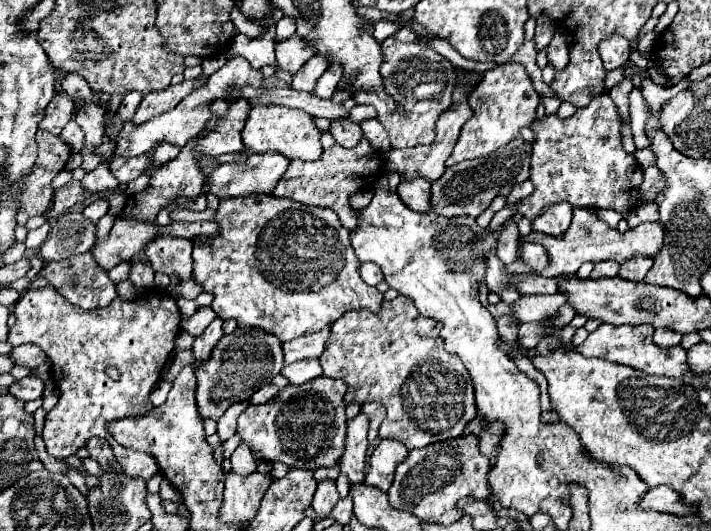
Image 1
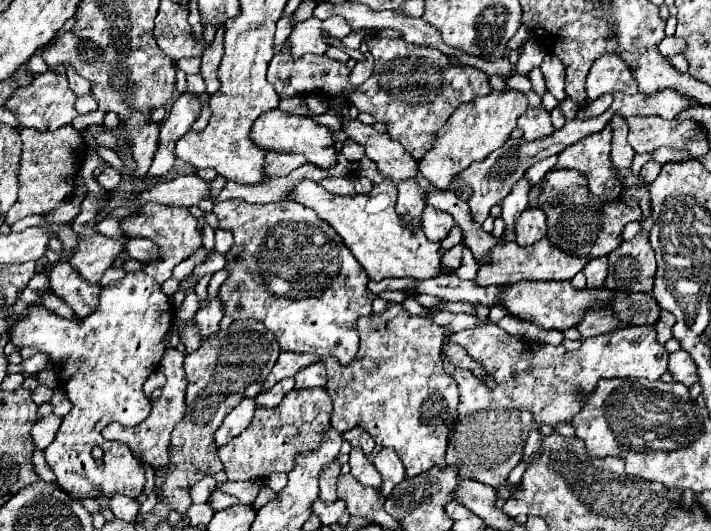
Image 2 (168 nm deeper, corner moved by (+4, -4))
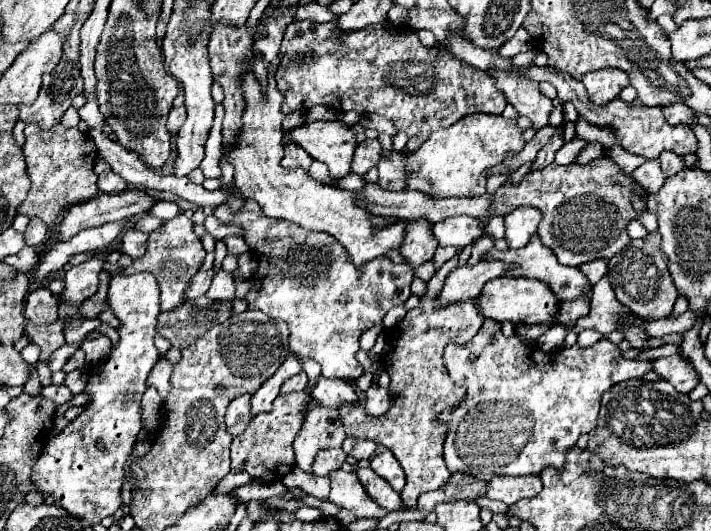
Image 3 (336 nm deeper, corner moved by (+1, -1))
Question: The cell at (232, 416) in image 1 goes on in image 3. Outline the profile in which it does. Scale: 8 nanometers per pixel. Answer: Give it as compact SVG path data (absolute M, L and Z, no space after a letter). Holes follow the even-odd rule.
M243 394L235 400L231 400L227 412L225 412L225 424L227 424L227 432L231 432L231 436L239 436L247 424L251 422L251 404L249 404L251 396L249 394Z

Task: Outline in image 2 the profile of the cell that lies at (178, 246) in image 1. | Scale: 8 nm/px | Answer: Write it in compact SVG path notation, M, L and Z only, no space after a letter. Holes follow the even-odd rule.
M128 239L126 241L126 253L140 261L140 263L150 263L152 259L158 259L160 257L160 247L156 247L150 239Z

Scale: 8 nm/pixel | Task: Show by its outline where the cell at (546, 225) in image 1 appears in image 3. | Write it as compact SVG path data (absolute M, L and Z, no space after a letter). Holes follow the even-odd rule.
M529 206L517 208L511 214L505 216L505 240L509 248L523 248L529 238L537 232L537 226L541 222L541 212Z

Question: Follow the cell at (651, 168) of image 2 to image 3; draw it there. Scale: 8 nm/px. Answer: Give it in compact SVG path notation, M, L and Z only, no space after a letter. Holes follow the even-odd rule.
M651 160L651 162L645 162L643 166L639 166L633 172L633 178L641 186L645 186L649 192L657 192L665 182L663 174L661 174L661 168L659 168L659 160Z

